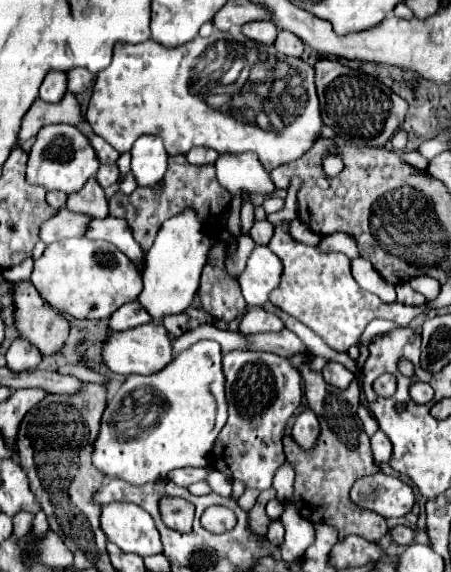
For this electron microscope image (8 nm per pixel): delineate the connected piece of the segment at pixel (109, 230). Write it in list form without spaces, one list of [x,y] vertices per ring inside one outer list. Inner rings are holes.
[[[105,217],[105,219],[93,219],[93,227],[89,227],[89,239],[103,239],[113,243],[121,253],[125,253],[131,263],[143,271],[143,249],[139,247],[139,243],[133,239],[129,225],[125,223],[125,219],[117,219],[117,217]]]

